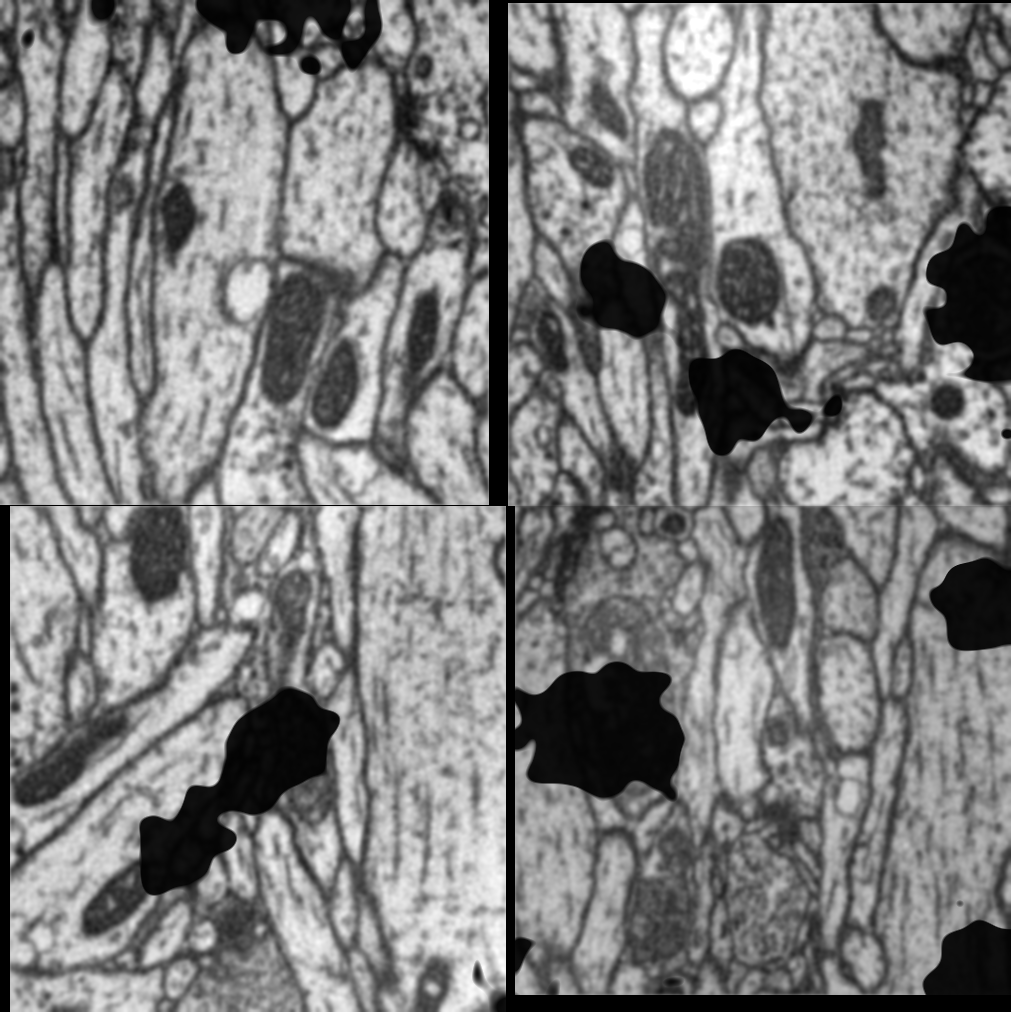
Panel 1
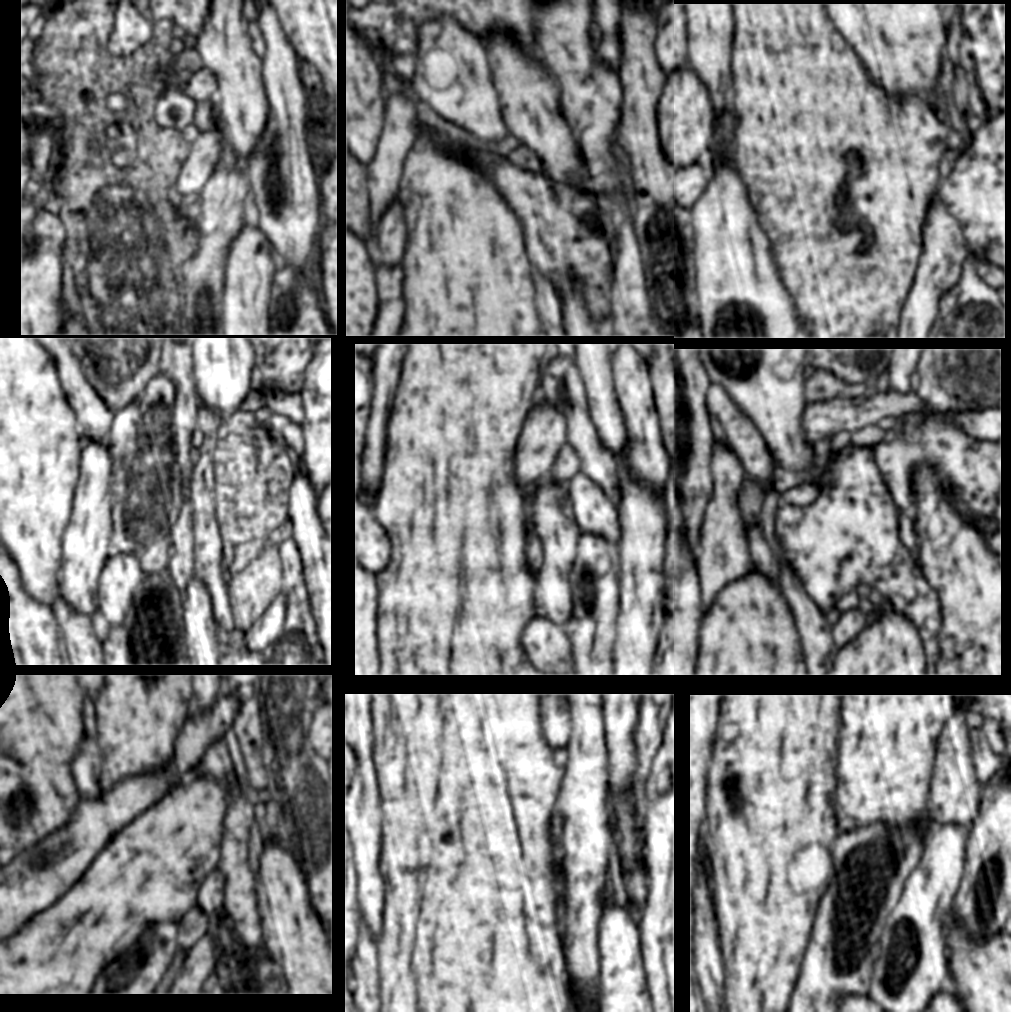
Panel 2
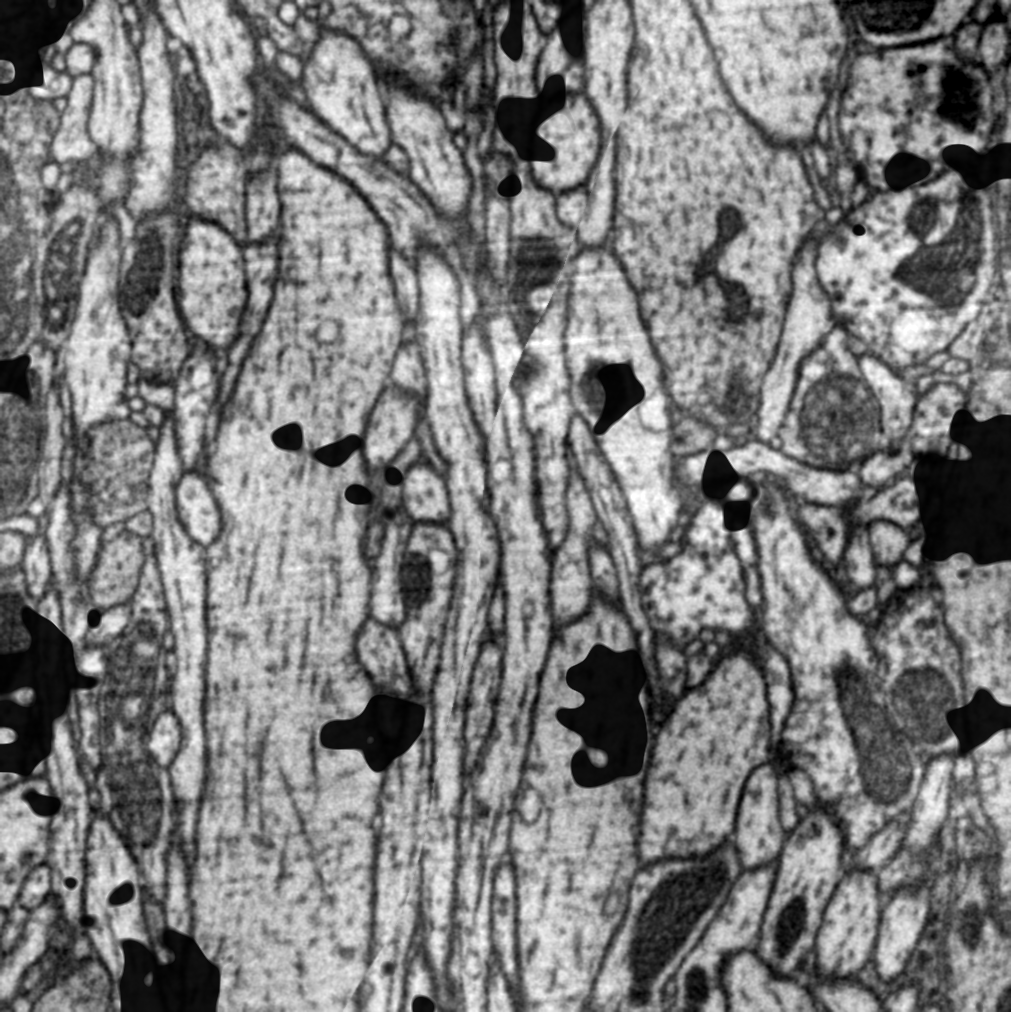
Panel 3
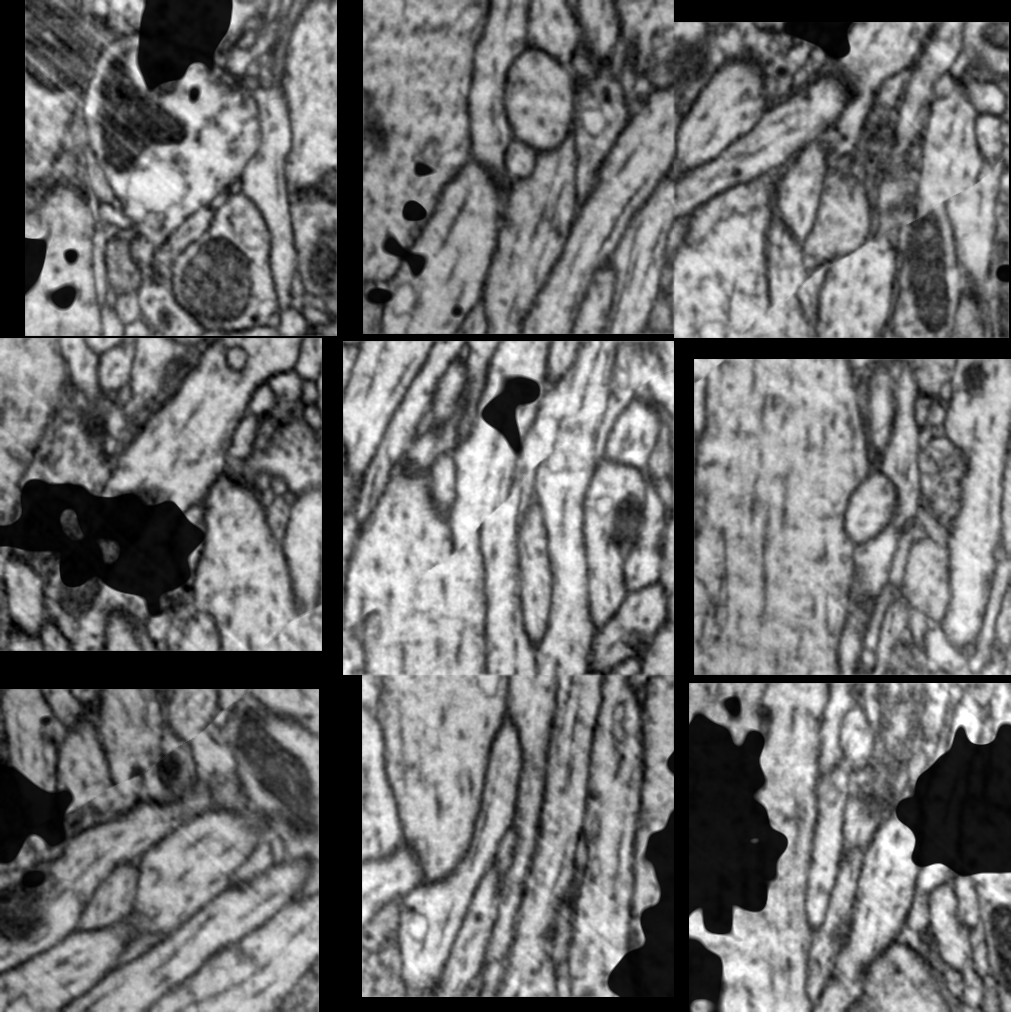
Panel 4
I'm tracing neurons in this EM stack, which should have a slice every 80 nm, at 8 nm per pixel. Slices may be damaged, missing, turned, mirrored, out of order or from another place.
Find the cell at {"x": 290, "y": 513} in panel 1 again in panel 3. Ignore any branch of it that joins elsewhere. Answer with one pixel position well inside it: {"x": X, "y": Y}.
{"x": 101, "y": 632}

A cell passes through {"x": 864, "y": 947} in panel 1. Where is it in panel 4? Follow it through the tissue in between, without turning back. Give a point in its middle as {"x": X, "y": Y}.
{"x": 873, "y": 506}

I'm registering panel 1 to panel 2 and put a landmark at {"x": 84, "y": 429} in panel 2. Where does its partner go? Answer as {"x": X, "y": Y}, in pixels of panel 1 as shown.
{"x": 601, "y": 845}

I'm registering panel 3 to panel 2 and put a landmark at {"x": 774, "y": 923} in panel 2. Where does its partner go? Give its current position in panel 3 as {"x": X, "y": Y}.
{"x": 569, "y": 959}

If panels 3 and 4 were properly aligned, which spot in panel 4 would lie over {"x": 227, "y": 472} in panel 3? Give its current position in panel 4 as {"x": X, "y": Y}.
{"x": 840, "y": 470}

